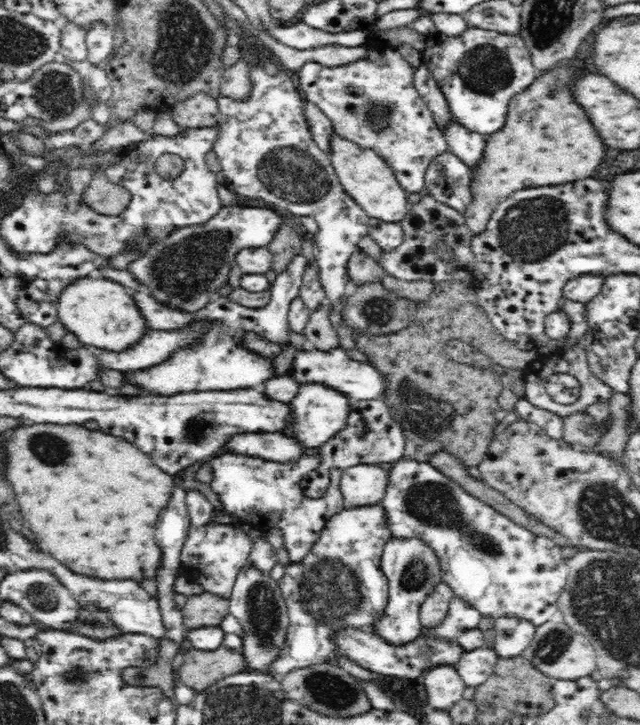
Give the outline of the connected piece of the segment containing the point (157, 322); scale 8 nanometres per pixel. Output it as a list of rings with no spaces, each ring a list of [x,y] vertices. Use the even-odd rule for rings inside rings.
[[[129,289],[130,297],[136,303],[144,324],[150,328],[182,328],[184,324],[188,324],[193,318],[193,315],[188,313],[172,310],[152,299],[152,295],[141,290]]]

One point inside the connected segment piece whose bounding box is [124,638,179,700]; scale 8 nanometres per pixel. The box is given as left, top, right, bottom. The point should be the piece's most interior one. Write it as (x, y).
(160, 673)

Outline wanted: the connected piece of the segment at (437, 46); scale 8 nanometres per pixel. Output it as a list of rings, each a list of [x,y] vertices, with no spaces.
[[[471,28],[454,38],[437,33],[427,38],[421,51],[424,64],[442,91],[449,112],[460,125],[488,136],[504,126],[510,100],[538,77],[528,47],[518,32]]]

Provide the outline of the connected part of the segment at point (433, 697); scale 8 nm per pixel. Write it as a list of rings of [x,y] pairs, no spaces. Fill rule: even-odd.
[[[434,664],[424,673],[424,690],[431,708],[448,709],[464,698],[467,684],[460,676],[456,664]]]

